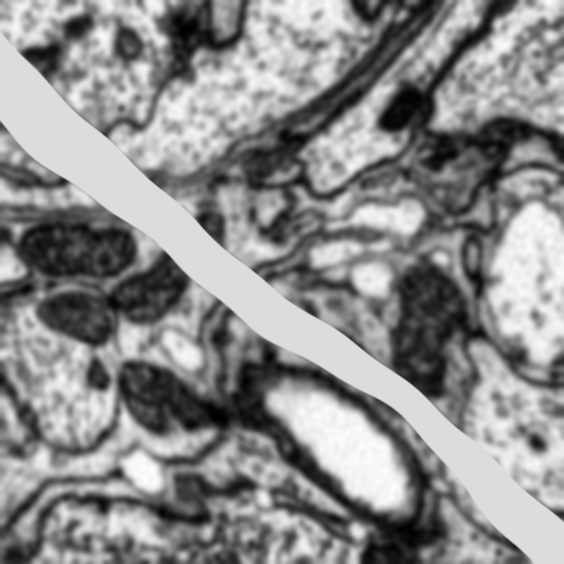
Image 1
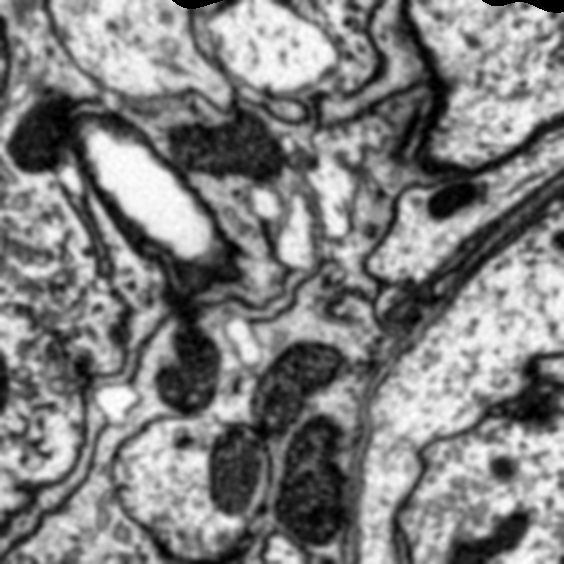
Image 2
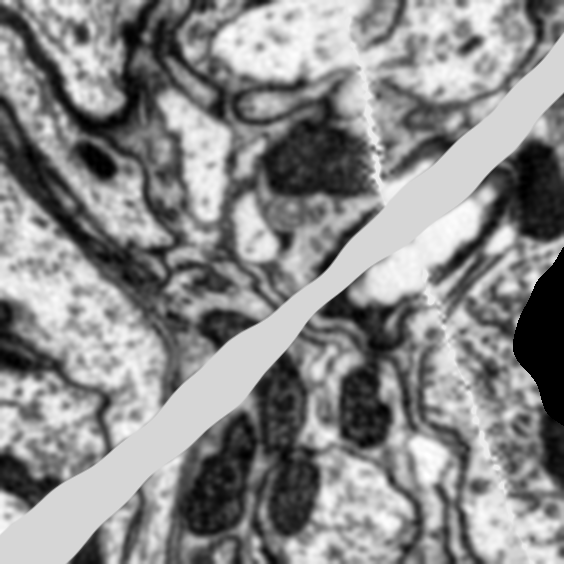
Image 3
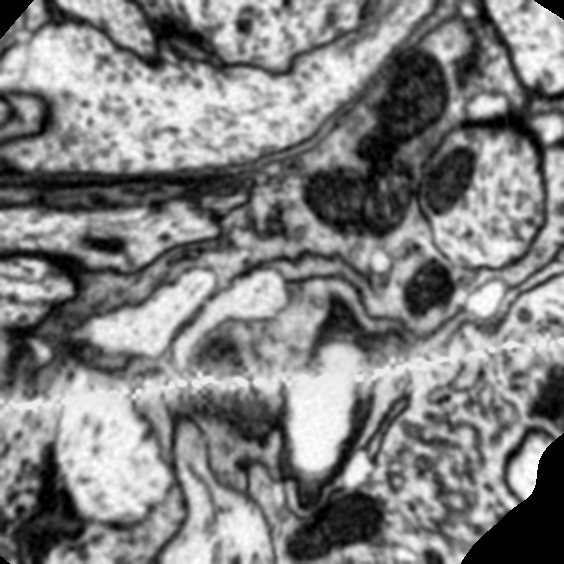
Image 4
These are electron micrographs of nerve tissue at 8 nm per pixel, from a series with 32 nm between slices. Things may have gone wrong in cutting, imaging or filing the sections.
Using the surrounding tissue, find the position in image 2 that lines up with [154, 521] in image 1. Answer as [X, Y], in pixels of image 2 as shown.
[65, 391]

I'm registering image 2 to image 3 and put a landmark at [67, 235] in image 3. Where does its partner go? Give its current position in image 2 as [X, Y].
[473, 277]

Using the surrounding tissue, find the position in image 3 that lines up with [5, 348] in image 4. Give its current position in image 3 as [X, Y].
[125, 9]

